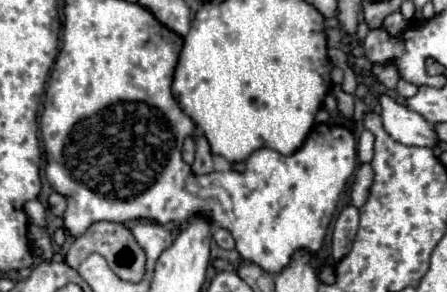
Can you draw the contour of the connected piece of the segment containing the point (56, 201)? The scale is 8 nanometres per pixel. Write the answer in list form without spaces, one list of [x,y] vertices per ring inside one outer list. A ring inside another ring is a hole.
[[[52,192],[50,198],[48,198],[48,206],[50,206],[50,212],[54,216],[62,216],[64,210],[66,210],[66,198],[60,196],[58,192]]]

